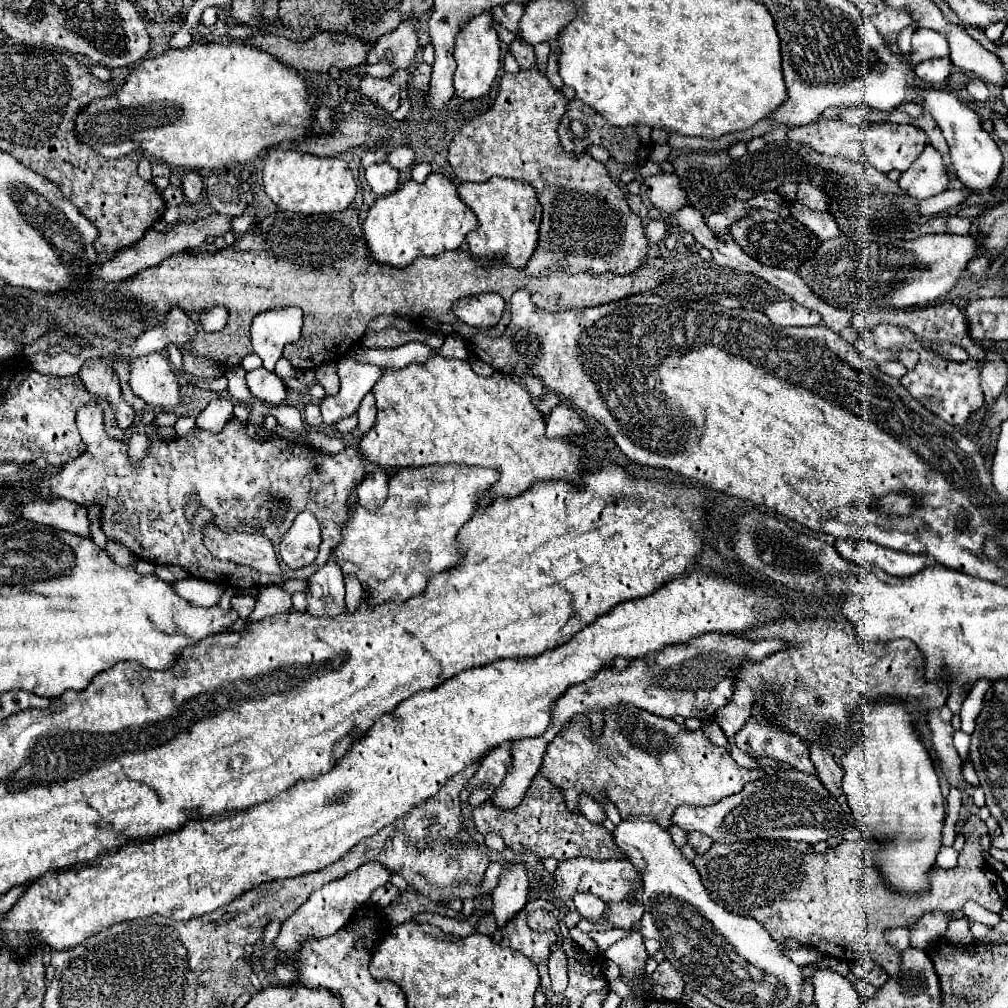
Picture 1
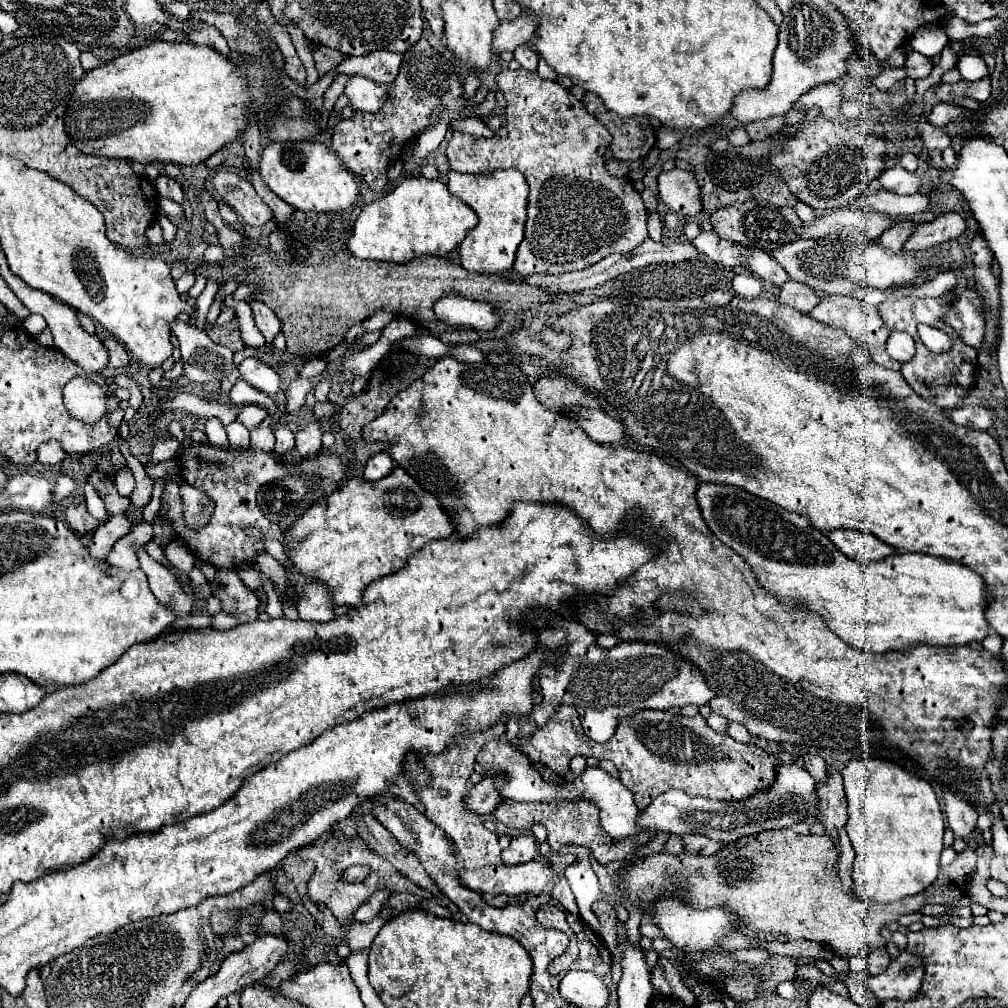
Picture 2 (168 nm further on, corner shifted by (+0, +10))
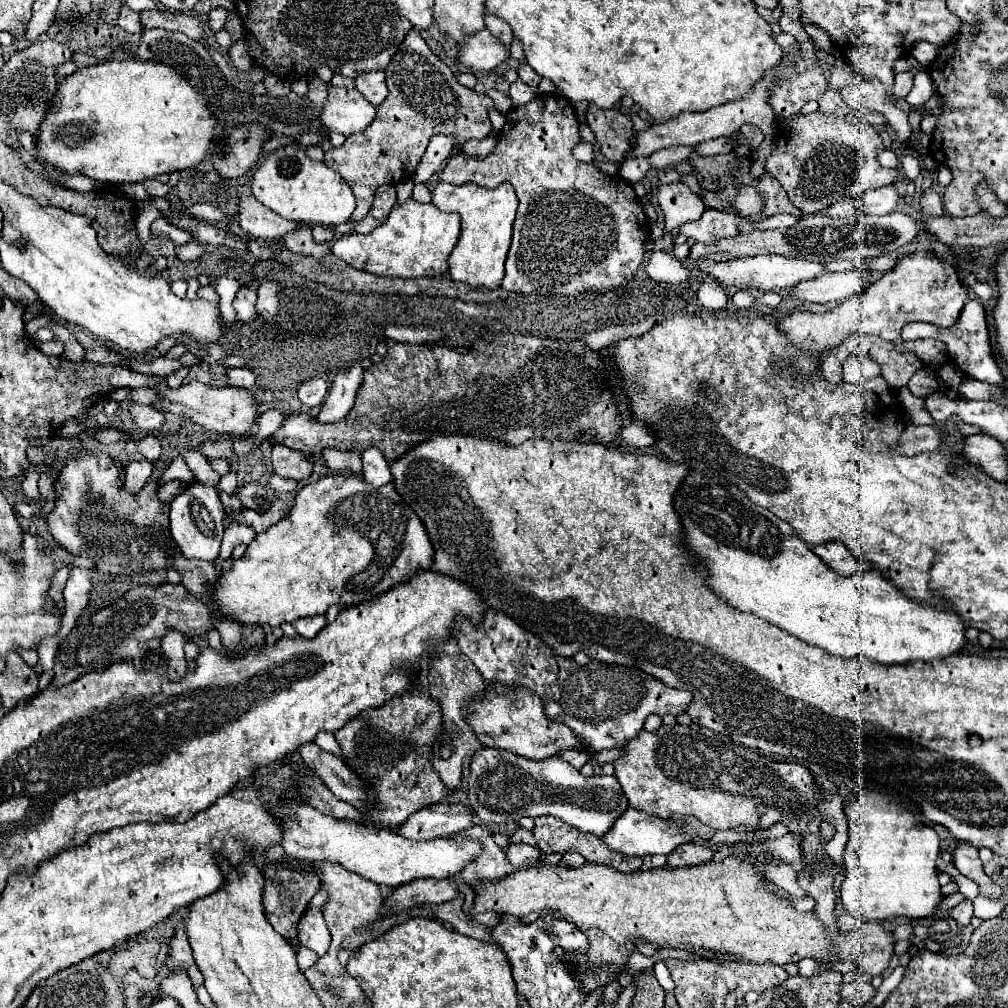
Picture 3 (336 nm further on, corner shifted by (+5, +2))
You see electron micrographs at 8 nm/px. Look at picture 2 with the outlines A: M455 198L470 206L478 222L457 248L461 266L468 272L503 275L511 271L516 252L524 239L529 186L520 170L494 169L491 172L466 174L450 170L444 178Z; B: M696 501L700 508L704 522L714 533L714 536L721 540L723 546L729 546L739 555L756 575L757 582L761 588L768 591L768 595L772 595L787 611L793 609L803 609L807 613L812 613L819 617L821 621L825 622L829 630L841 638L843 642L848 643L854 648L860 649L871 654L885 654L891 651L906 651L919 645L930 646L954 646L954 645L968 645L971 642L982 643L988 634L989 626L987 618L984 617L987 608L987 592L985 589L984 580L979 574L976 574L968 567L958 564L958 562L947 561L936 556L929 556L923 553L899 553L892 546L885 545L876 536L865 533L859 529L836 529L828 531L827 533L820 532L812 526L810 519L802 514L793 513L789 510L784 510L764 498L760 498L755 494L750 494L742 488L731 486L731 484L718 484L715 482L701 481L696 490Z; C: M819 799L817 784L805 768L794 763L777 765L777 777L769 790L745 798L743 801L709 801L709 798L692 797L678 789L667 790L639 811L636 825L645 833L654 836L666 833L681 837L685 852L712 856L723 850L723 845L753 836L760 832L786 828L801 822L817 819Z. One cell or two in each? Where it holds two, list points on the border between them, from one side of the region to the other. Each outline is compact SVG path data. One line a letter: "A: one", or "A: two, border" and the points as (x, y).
A: one
B: two, border (825, 533), (825, 536), (842, 553), (857, 561), (872, 561), (897, 552)
C: two, border (681, 837), (685, 833), (699, 833), (719, 840), (723, 844)

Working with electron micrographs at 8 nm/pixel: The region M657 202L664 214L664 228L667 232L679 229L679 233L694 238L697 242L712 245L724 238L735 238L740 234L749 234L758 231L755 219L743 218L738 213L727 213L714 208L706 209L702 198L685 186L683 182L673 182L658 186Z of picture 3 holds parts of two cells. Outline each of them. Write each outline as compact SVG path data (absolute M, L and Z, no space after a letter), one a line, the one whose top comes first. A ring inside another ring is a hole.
M683 182L662 184L658 187L656 198L664 214L664 228L667 232L680 228L686 222L698 220L705 212L702 198Z
M714 208L705 209L698 220L682 224L679 233L697 242L712 245L724 238L758 231L755 219L743 218L738 213L727 213Z

